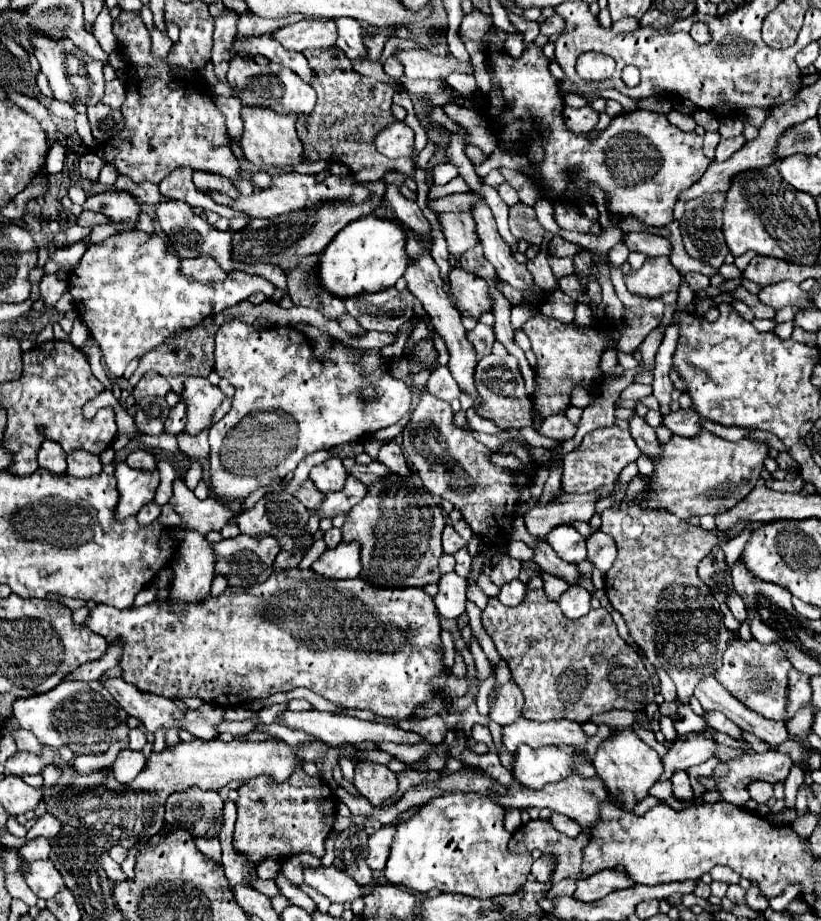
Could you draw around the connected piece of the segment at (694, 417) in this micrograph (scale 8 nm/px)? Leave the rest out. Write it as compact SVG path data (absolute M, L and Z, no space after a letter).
M691 407L691 409L679 409L677 413L669 413L667 417L663 417L663 425L667 429L671 429L675 435L683 435L683 437L697 437L697 433L701 433L701 415Z

